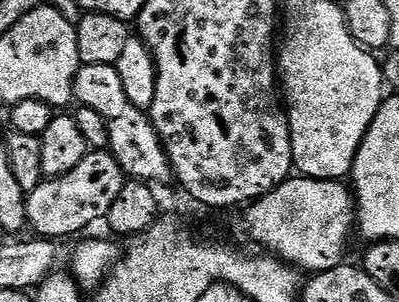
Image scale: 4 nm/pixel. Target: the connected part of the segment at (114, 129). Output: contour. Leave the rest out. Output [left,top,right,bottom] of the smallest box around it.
[74,64,171,184]

